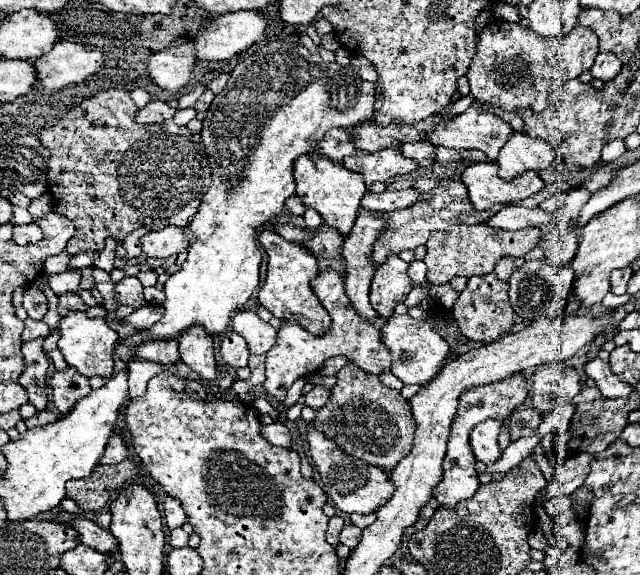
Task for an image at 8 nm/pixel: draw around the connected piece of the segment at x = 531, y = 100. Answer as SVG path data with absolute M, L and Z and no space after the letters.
M493 19L477 39L477 53L467 71L471 93L479 103L491 103L505 111L515 111L519 107L537 113L543 111L547 107L547 97L587 71L599 53L597 35L583 25L577 25L565 37L543 39L517 23Z

